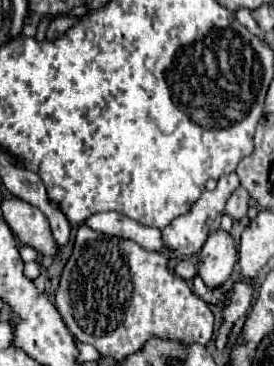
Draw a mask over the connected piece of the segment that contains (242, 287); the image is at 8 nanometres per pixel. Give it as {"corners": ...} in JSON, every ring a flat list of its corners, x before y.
{"corners":[[240,280,234,286,234,290,230,294,230,304,224,308,224,324,222,324,222,328,218,332,218,338,216,338,216,348,218,350,224,350,226,338,230,334,230,330,232,330,232,324,250,308,252,294,254,294,254,286,244,282,244,280]]}

